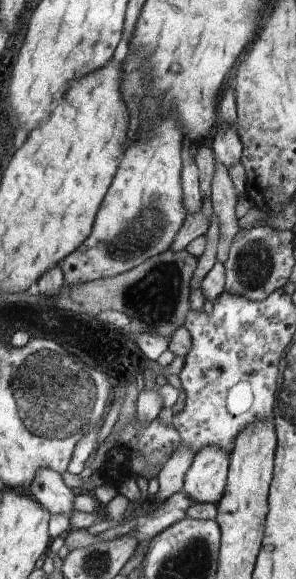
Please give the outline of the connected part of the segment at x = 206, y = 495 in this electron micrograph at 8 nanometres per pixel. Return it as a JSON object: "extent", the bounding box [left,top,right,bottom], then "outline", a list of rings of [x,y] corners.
{"extent":[184,445,230,504],"outline":[[[214,445],[207,446],[198,452],[186,473],[184,491],[196,503],[218,504],[227,489],[230,465],[229,452]]]}

